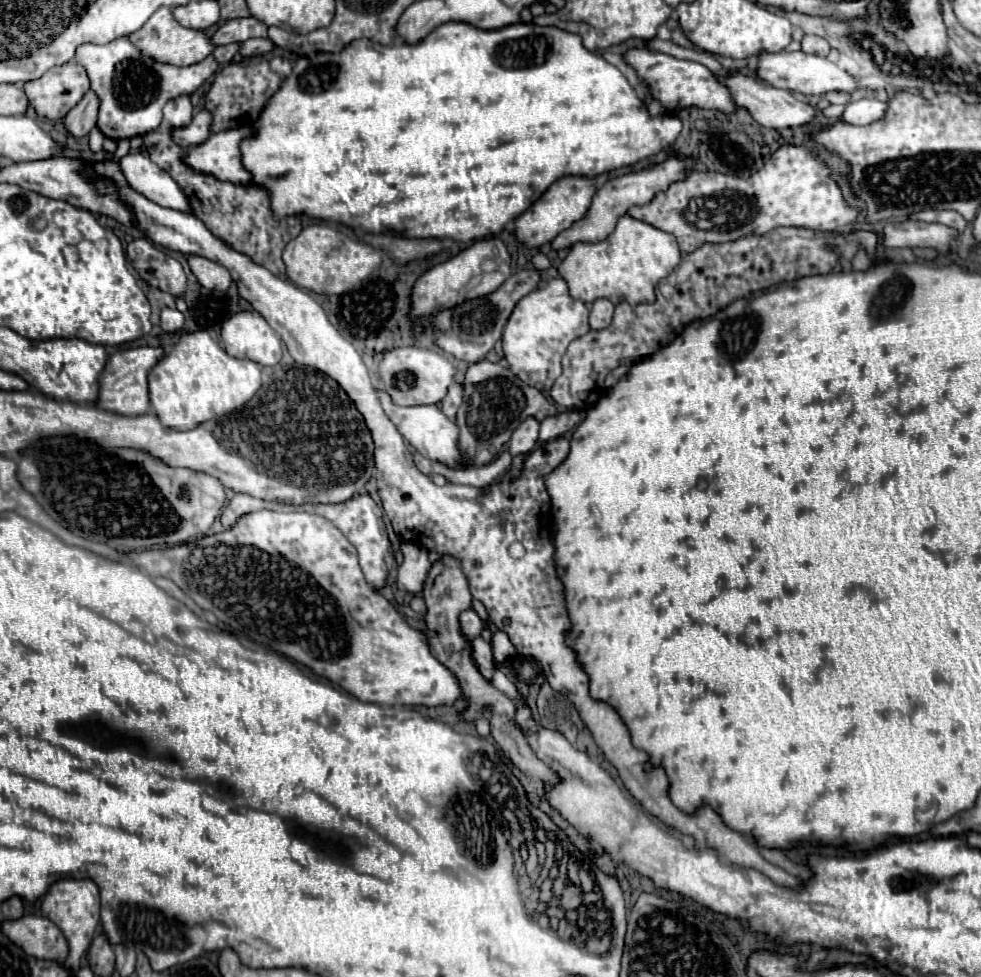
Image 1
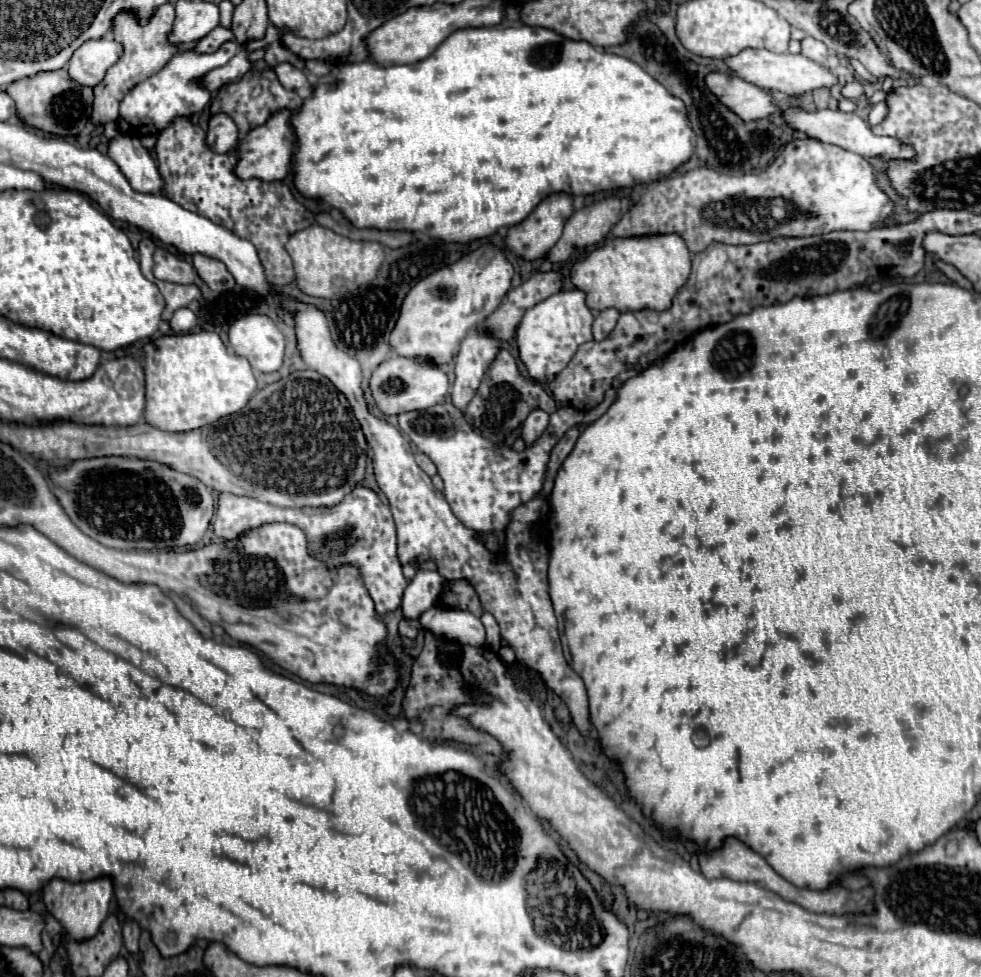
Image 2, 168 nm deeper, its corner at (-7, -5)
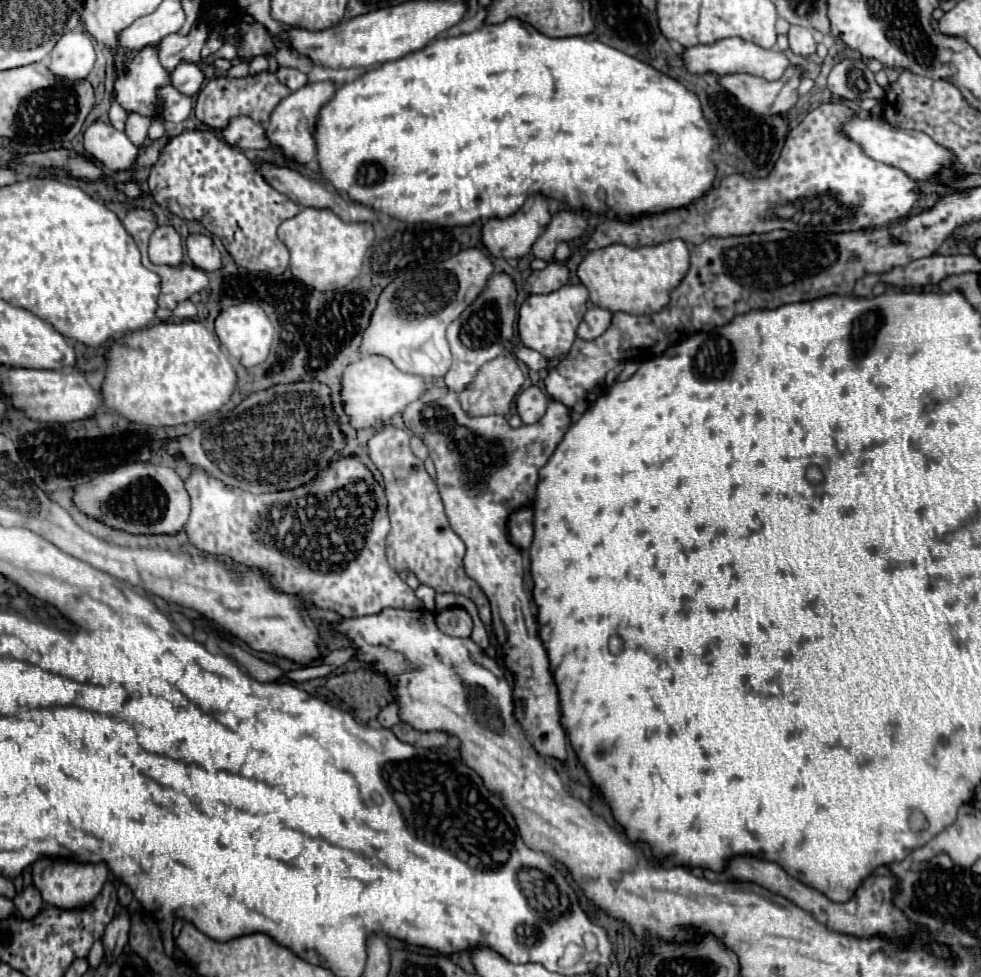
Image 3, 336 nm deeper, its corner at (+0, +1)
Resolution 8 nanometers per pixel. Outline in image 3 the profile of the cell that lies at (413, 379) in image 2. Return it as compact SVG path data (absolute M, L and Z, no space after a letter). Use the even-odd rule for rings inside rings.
M369 354L345 368L341 396L345 400L345 412L351 416L355 428L381 424L399 414L407 404L415 402L427 390L427 382L421 376L401 372L389 358Z

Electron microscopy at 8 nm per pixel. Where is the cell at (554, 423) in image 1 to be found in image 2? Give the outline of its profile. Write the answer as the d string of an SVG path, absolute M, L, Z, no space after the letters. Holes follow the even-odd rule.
M442 402L414 414L404 414L404 418L400 420L400 424L404 426L404 434L420 452L428 454L436 464L438 474L444 480L444 498L456 518L466 528L474 530L490 552L500 552L504 548L504 530L512 520L512 510L530 502L542 492L544 472L552 448L564 436L564 432L578 422L582 422L580 410L570 406L558 408L550 416L550 424L544 434L532 446L526 446L518 454L510 448L502 450L500 444L494 444L492 440L476 434L468 426L462 410L454 408L452 402Z

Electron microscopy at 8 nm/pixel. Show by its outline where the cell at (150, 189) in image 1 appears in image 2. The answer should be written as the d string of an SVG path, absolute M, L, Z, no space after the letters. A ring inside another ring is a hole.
M118 134L108 142L108 156L116 162L120 172L128 178L134 190L154 194L162 188L162 176L150 152L136 136Z

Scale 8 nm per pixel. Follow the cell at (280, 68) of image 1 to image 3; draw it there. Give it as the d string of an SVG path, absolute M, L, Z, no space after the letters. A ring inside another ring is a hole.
M279 66L277 68L277 78L281 84L285 84L289 90L299 90L307 84L307 74L295 70L295 68L285 68L285 66Z

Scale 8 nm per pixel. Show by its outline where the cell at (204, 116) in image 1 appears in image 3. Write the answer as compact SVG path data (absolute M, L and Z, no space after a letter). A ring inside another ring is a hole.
M245 116L231 118L229 124L225 128L221 128L221 134L223 134L223 140L229 146L235 146L235 148L241 148L241 150L271 148L271 144L265 140L263 128L259 124L255 124L251 118L245 118Z

